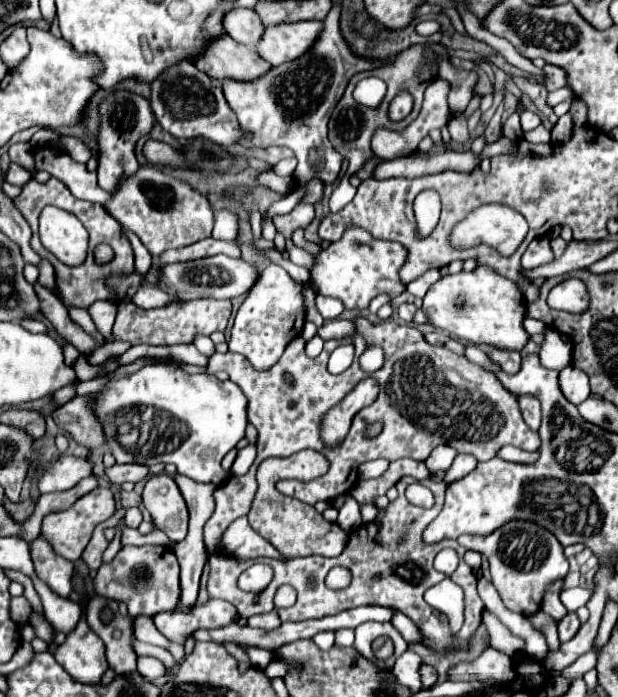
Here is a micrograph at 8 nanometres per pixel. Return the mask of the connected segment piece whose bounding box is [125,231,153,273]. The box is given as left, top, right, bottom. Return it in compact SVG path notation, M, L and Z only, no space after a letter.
M125 231L125 235L127 235L127 239L131 241L131 247L133 247L133 251L135 251L135 267L137 269L141 269L141 273L145 273L147 269L149 269L149 265L151 265L151 253L141 245L141 239L135 235L135 233L131 233L131 231Z

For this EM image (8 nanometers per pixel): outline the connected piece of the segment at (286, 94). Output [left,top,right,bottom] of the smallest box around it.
[223,7,393,185]

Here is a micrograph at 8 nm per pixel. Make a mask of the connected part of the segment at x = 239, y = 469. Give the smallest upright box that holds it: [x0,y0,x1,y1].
[231,445,257,475]

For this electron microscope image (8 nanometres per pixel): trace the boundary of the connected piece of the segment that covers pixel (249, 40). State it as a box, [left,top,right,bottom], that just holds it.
[225,9,263,47]

